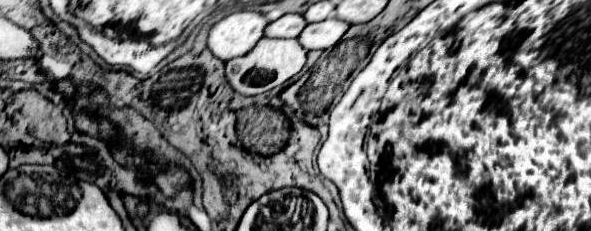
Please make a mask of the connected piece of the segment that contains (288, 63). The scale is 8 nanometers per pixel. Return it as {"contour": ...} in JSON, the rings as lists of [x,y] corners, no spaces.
{"contour":[[[263,37],[257,47],[245,57],[227,61],[227,81],[241,95],[259,95],[275,87],[283,87],[291,77],[295,77],[307,63],[307,51],[297,39],[269,39]]]}

